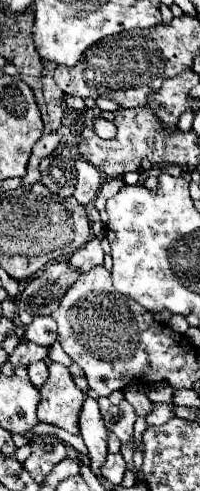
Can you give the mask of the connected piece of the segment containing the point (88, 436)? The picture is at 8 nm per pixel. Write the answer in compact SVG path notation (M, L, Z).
M86 399L82 409L80 409L80 417L78 417L78 427L80 427L80 435L88 447L90 453L90 461L92 461L92 471L96 475L100 475L100 463L106 461L106 437L108 431L104 427L104 421L100 417L100 409L98 403L94 399Z

